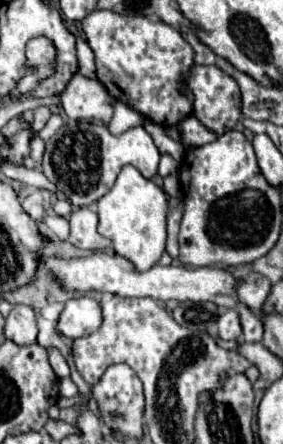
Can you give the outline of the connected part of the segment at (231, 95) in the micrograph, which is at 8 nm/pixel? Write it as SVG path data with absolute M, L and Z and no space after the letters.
M194 65L188 87L194 93L194 117L198 117L210 131L216 133L226 133L234 129L240 117L240 87L232 77L222 73L218 67Z

